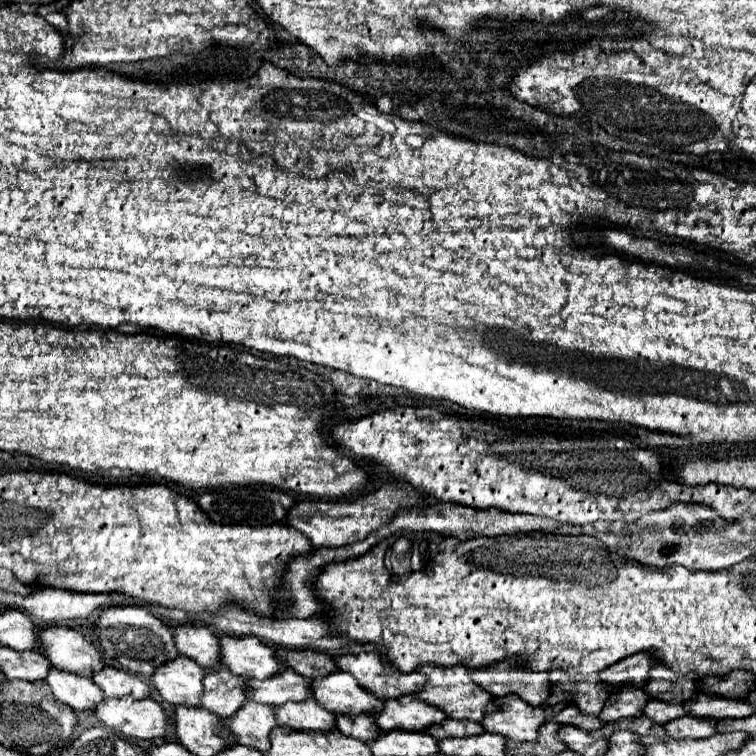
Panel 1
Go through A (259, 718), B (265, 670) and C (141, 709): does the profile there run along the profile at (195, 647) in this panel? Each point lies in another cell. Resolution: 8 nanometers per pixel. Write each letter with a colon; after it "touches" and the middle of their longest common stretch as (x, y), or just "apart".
A: apart
B: touches (219, 650)
C: apart

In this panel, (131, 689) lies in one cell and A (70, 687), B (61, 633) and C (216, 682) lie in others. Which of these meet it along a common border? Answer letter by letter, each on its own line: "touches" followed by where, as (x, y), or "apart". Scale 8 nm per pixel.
A: touches (98, 686)
B: touches (97, 671)
C: apart

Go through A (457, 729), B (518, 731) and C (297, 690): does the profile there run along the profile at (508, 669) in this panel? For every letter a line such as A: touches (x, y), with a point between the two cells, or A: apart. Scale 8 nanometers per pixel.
A: apart
B: touches (519, 697)
C: apart

